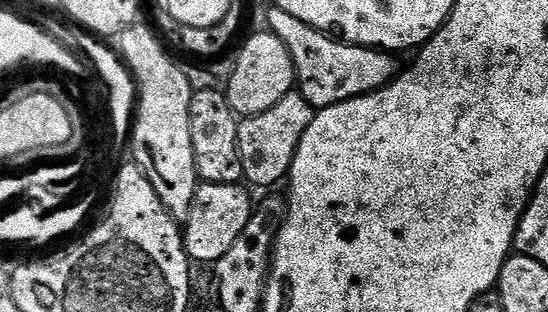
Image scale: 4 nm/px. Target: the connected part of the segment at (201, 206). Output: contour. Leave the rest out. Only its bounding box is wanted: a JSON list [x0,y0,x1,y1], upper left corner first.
[183,182,254,265]

